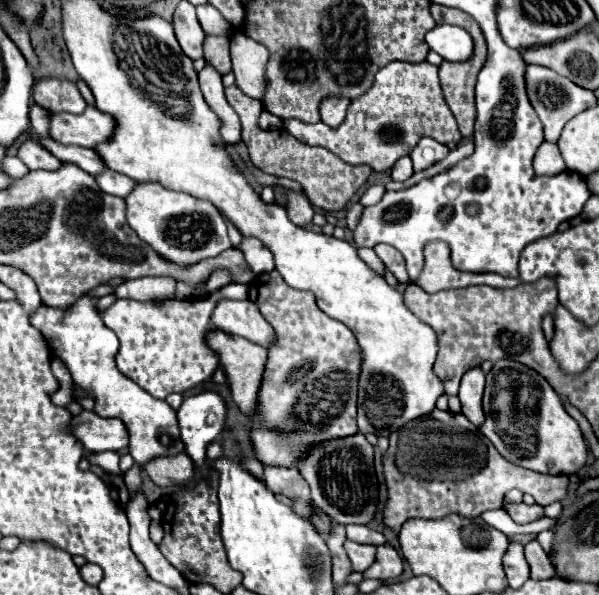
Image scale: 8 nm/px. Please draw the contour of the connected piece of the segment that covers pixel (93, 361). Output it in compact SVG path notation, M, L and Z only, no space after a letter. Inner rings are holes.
M80 296L68 308L50 308L40 306L32 314L32 326L38 328L44 338L50 342L54 356L62 358L68 366L74 384L88 390L90 398L94 398L96 406L94 412L102 418L120 418L130 434L132 454L138 454L134 460L140 468L160 456L176 456L182 454L184 442L180 438L176 410L170 408L164 400L152 398L144 392L138 384L122 376L114 364L114 356L118 352L118 338L116 334L102 322L102 314L96 306L94 296Z

